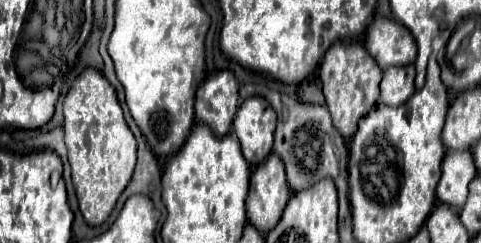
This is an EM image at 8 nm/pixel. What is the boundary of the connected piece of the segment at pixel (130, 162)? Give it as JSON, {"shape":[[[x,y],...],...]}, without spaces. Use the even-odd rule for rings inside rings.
{"shape":[[[87,68],[77,76],[69,94],[65,96],[63,114],[65,144],[69,150],[73,186],[79,198],[81,214],[89,226],[101,226],[109,218],[117,198],[133,176],[137,160],[135,136],[123,118],[115,88],[95,68]]]}

